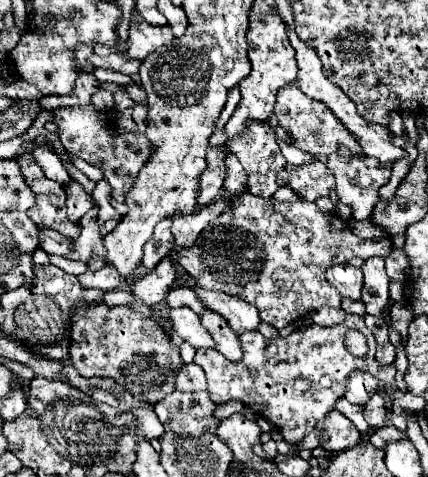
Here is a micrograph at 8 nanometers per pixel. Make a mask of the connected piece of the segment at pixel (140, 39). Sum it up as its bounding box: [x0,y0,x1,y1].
[124,21,172,59]

